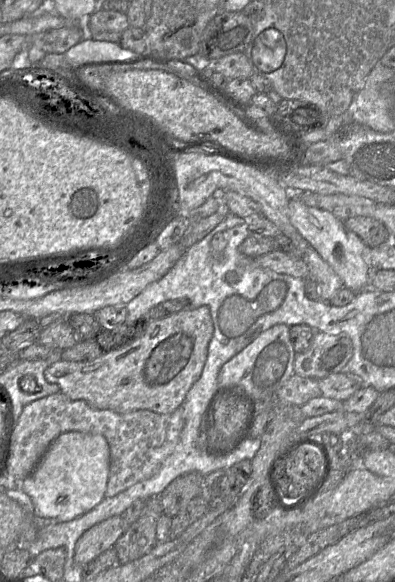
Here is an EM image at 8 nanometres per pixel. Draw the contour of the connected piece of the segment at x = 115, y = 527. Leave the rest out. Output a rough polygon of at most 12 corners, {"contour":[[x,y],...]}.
{"contour":[[113,516],[86,530],[74,560],[87,565],[113,548],[126,531]]}

